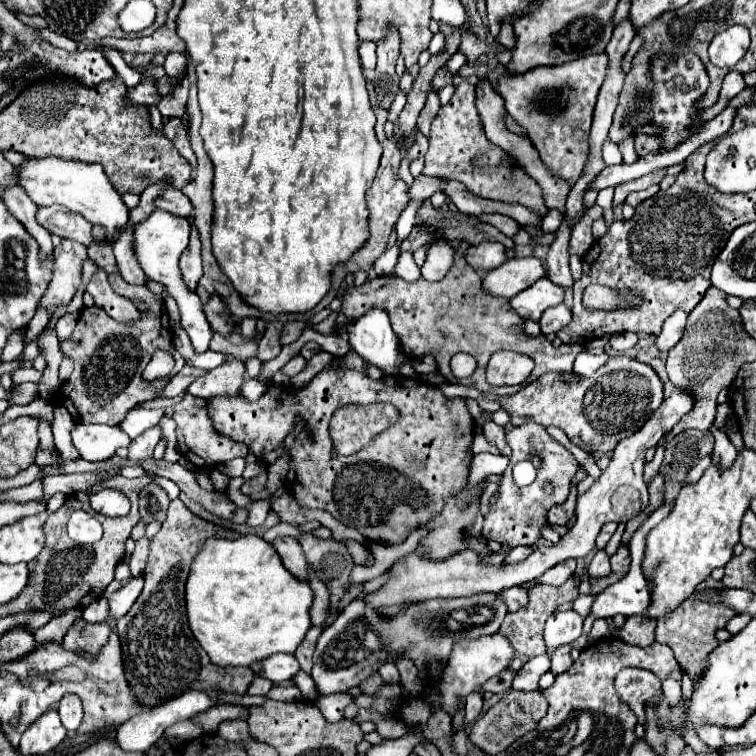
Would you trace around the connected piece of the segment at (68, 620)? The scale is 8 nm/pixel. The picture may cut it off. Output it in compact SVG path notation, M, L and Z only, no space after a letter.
M71 610L67 612L67 616L59 616L59 620L49 620L45 626L33 632L33 638L35 640L63 640L67 630L75 624L75 620L81 618L81 614L83 614L81 610Z

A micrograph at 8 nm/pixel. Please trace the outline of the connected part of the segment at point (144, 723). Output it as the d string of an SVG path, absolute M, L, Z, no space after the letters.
M193 690L193 692L183 692L183 696L177 696L173 700L167 700L167 702L161 702L161 704L155 704L153 708L147 708L143 710L141 714L133 716L131 720L123 722L115 734L115 742L119 744L119 748L123 748L125 752L147 752L161 736L163 732L173 726L175 722L181 722L181 720L187 720L195 714L201 714L205 712L207 708L211 708L211 698L205 694L205 692L199 692L199 690Z

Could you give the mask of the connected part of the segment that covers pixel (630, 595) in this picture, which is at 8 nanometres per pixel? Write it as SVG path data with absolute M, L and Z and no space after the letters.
M671 500L671 502L667 502L667 504L663 504L663 506L659 506L649 518L647 518L647 522L635 532L635 536L631 538L631 542L629 542L629 550L631 550L631 568L629 568L629 572L627 572L627 576L625 578L621 578L617 584L611 584L611 586L607 586L601 594L597 594L595 596L595 602L593 602L593 608L591 608L591 614L585 618L585 628L583 628L583 634L587 634L589 630L591 630L591 626L593 626L593 622L595 620L599 620L599 618L613 618L615 614L623 614L623 616L633 616L633 614L643 614L645 610L647 610L647 604L649 604L649 588L647 588L647 582L643 580L643 574L639 572L639 560L643 558L643 540L645 540L645 536L647 536L647 532L649 532L649 528L651 526L655 526L657 522L661 522L665 516L669 516L669 512L671 512L671 508L673 508L673 504L675 504L675 500Z

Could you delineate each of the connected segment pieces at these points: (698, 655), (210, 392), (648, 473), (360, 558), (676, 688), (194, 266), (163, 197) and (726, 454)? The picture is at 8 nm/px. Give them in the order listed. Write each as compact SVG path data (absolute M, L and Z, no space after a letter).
M711 588L697 590L675 612L671 612L671 616L663 616L663 620L657 620L657 628L655 628L655 642L667 644L673 650L675 660L681 666L681 672L689 674L689 678L693 682L697 682L703 676L703 672L709 666L707 664L709 652L715 650L715 646L719 646L719 640L715 638L715 632L725 628L725 624L737 614L733 608L727 608L723 604L713 602L711 594L713 594Z
M225 360L219 368L213 368L206 375L197 377L187 391L203 399L219 394L237 396L243 384L243 374L245 366L241 360Z
M666 433L658 442L654 458L650 462L646 462L644 466L644 481L648 485L652 478L660 472L661 462L664 458L666 438L669 433Z
M347 540L345 544L347 544L347 550L349 550L349 554L353 556L353 562L355 562L355 564L359 564L359 566L367 564L367 560L369 560L369 550L367 550L365 546L361 546L359 542L353 542L353 540Z
M667 678L663 682L663 698L665 698L665 702L667 702L669 708L675 708L677 702L681 700L681 684L677 680Z
M191 222L191 240L187 250L181 254L181 272L183 272L183 280L187 282L187 286L191 290L195 290L203 270L201 270L201 240L199 240L199 232L197 226Z
M165 186L165 190L153 200L153 204L161 210L167 210L167 212L173 212L175 216L185 216L185 218L193 218L193 206L189 202L189 198L173 188L173 186Z
M714 423L710 426L710 432L715 436L715 448L713 448L713 456L719 456L719 464L713 464L713 466L717 466L717 468L721 468L721 470L725 470L725 468L731 468L731 464L735 462L735 458L737 458L737 450L735 450L735 446L729 442L729 438L727 438L727 434L723 432L723 430L719 430L715 427Z

